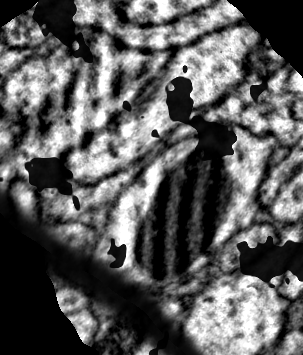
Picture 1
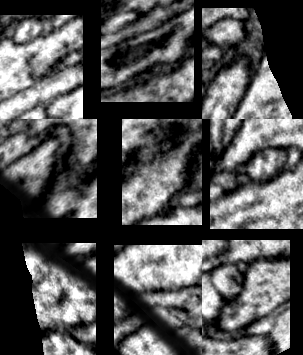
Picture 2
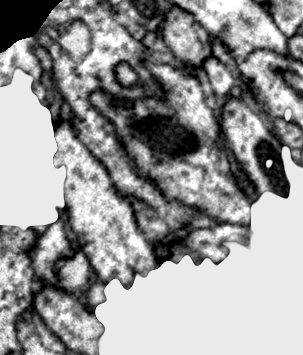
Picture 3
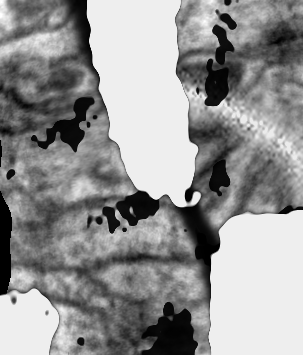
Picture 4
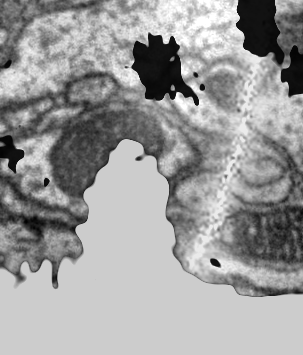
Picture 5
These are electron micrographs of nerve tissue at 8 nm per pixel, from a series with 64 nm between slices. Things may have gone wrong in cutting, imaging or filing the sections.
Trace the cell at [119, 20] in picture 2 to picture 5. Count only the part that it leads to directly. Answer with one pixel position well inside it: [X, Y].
[187, 67]

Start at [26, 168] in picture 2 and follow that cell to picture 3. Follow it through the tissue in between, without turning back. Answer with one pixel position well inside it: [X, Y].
[125, 74]

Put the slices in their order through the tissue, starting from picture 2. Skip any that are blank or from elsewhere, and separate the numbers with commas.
2, 3, 4, 1, 5

